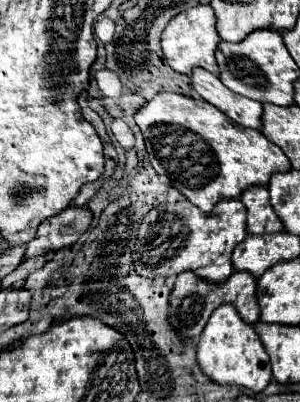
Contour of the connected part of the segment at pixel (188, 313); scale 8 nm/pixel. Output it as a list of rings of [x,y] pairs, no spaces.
[[[235,271],[223,283],[207,283],[207,281],[199,279],[195,273],[179,273],[175,279],[175,287],[171,291],[171,299],[169,299],[169,323],[171,323],[173,331],[181,339],[199,337],[203,327],[207,325],[207,319],[211,317],[211,313],[219,305],[225,305],[225,303],[231,303],[237,309],[237,313],[241,315],[241,319],[245,323],[253,325],[259,319],[255,283],[257,283],[255,277],[251,277],[251,273],[245,273],[245,271]]]

